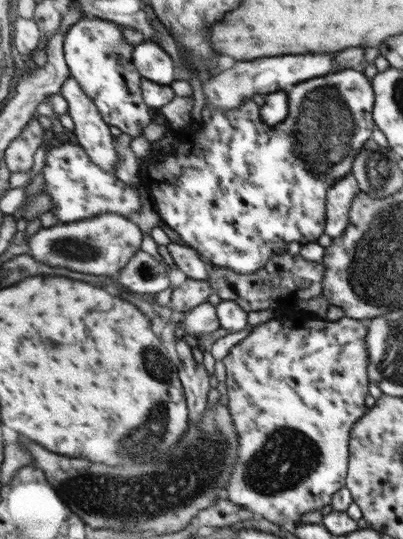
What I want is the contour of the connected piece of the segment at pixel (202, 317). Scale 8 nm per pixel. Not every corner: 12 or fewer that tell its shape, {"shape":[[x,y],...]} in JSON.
{"shape":[[207,301],[175,312],[180,333],[189,340],[220,327],[216,307]]}

